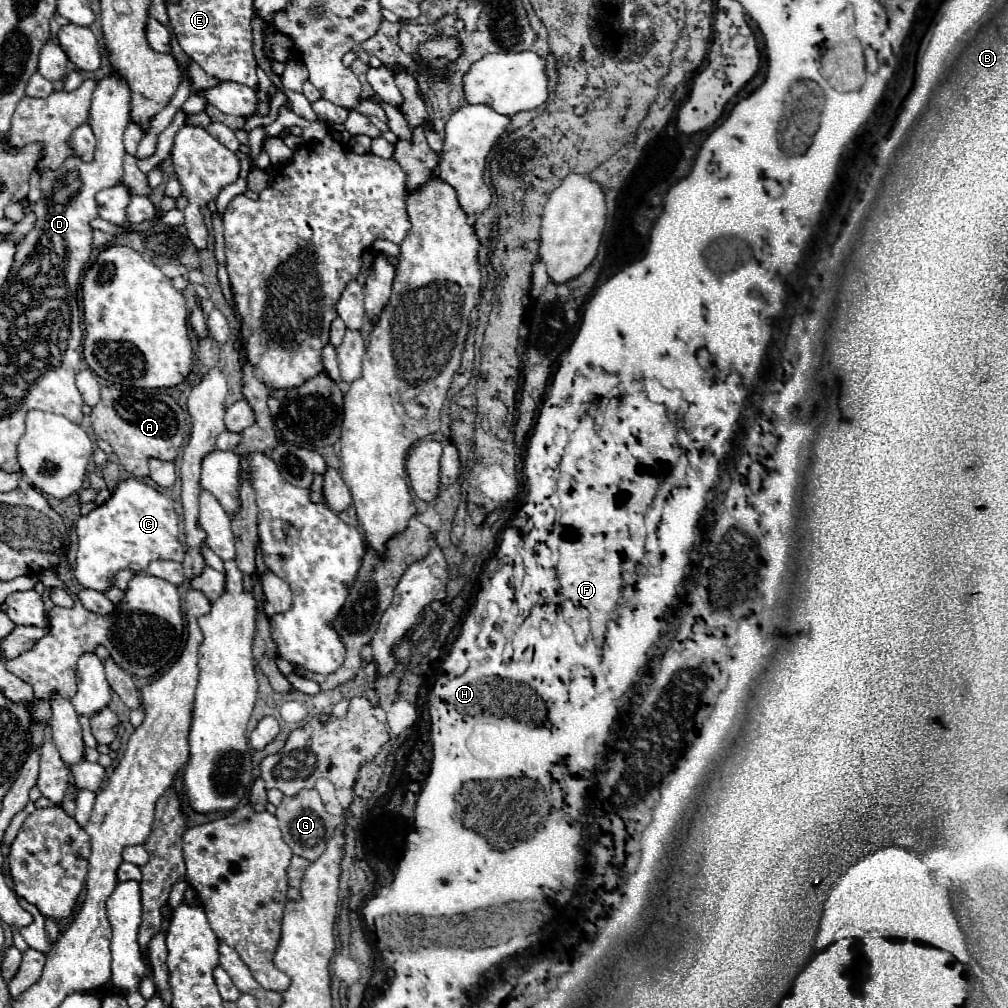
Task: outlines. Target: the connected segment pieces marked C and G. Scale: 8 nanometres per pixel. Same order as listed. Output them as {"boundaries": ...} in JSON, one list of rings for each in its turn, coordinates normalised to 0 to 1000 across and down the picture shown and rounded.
{"boundaries":[[[[133,472],[121,476],[105,500],[79,512],[75,528],[77,552],[73,567],[81,583],[105,587],[113,581],[113,571],[123,563],[143,567],[151,556],[183,556],[183,544],[177,538],[177,514],[169,496]]],[[[300,784],[290,792],[282,792],[274,804],[274,812],[278,815],[282,835],[290,841],[294,849],[300,849],[308,855],[312,855],[321,845],[325,831],[329,831],[331,827],[331,810],[327,810],[321,804],[321,798],[313,788],[313,784]]]]}

